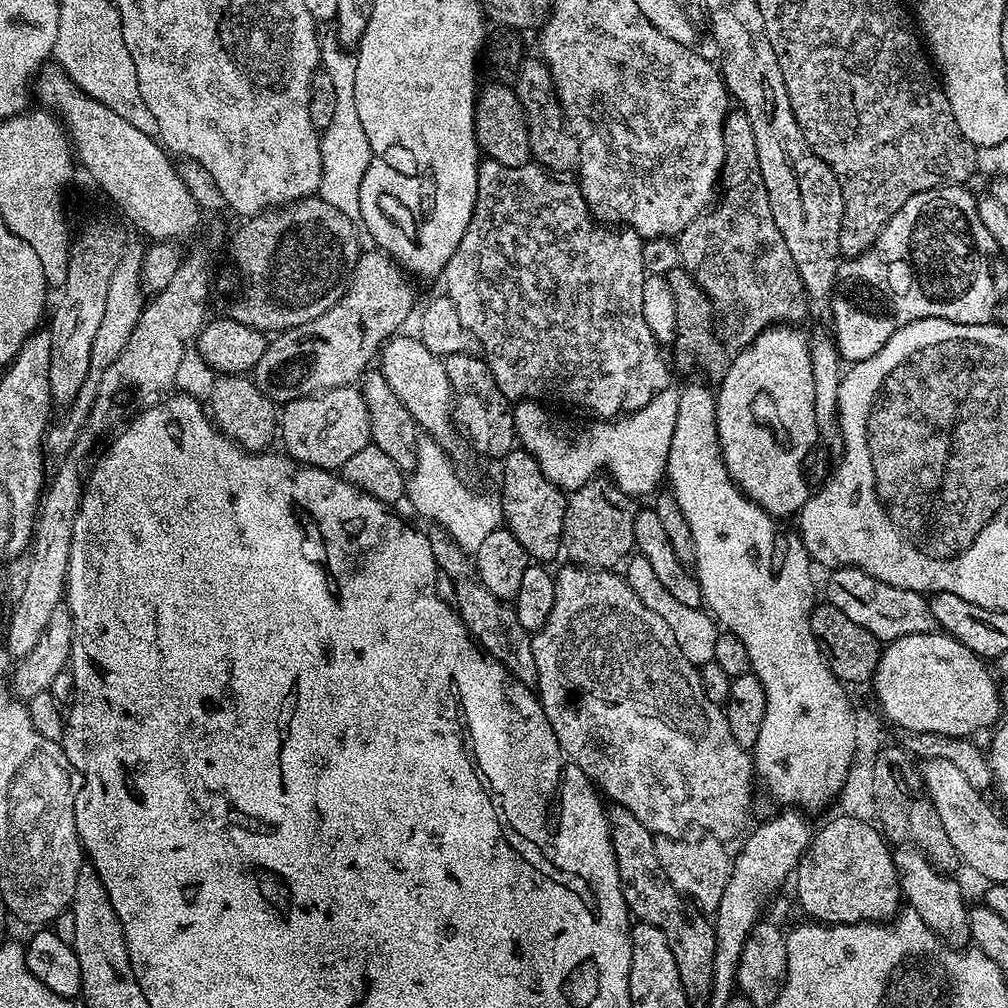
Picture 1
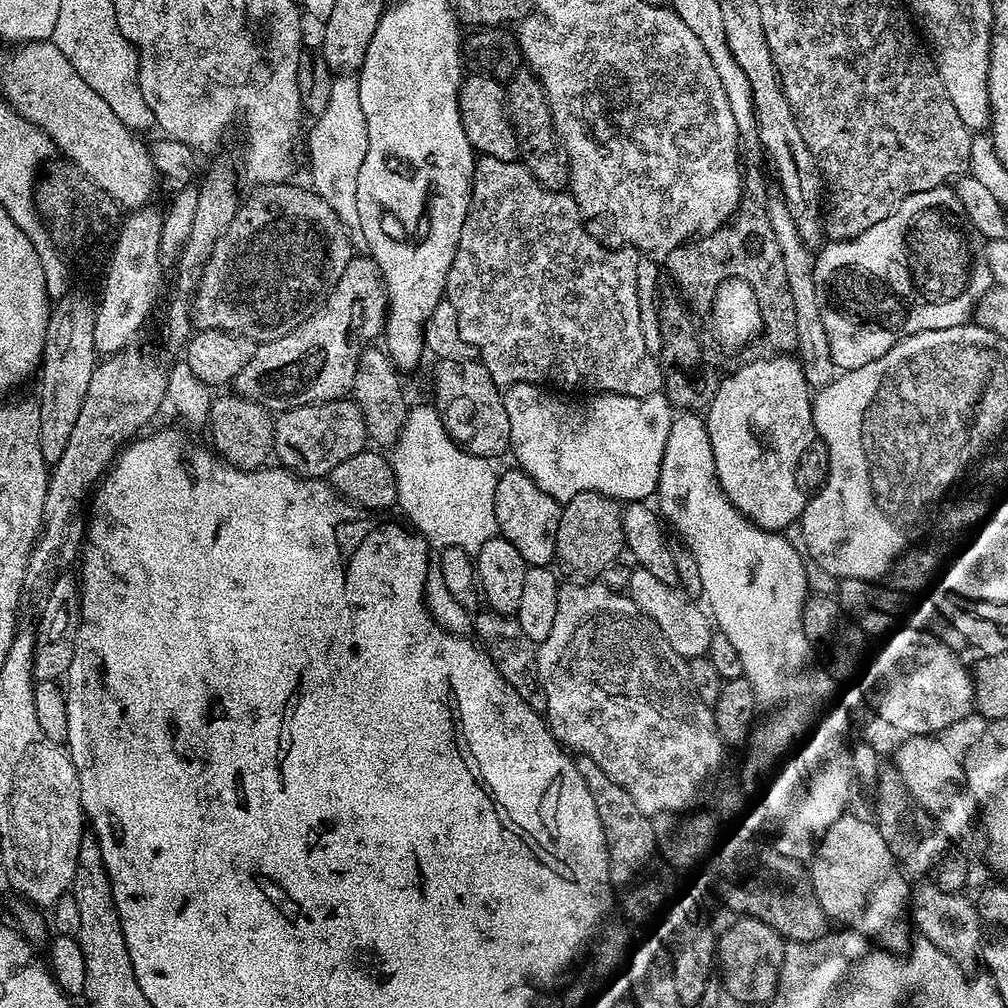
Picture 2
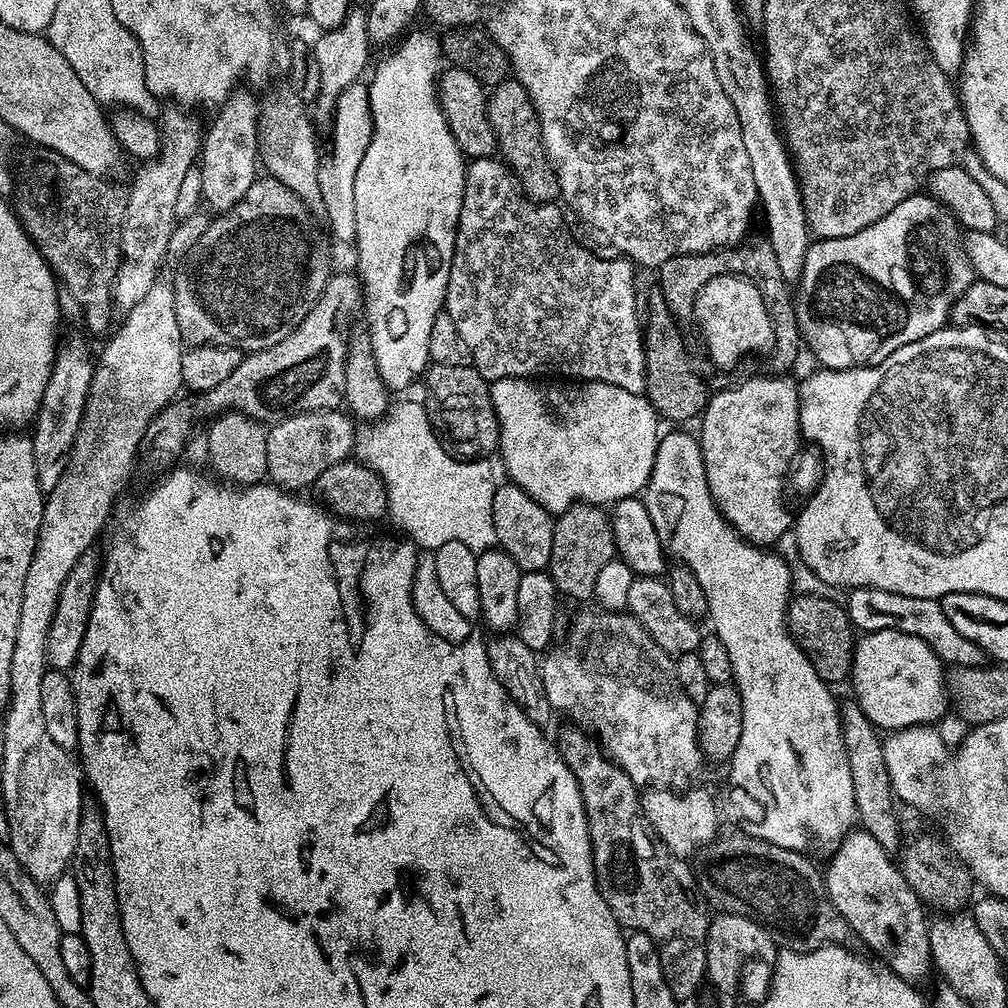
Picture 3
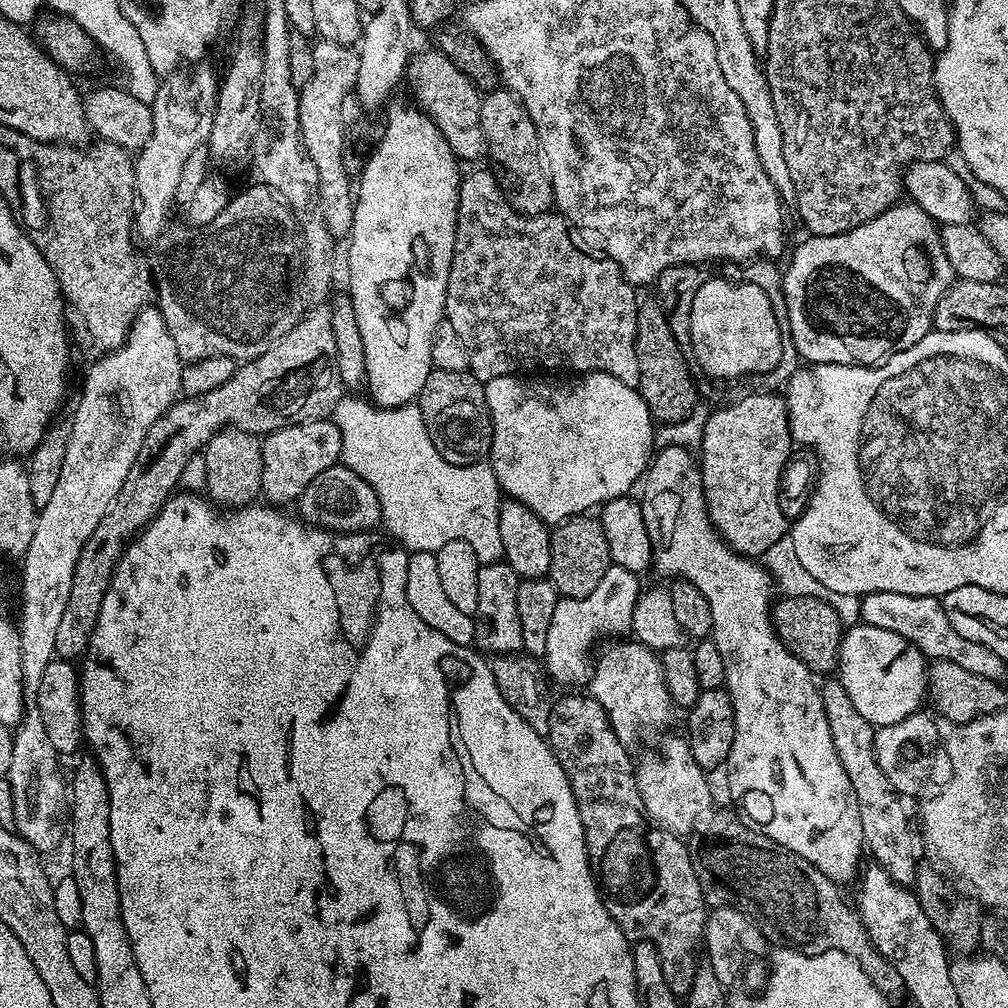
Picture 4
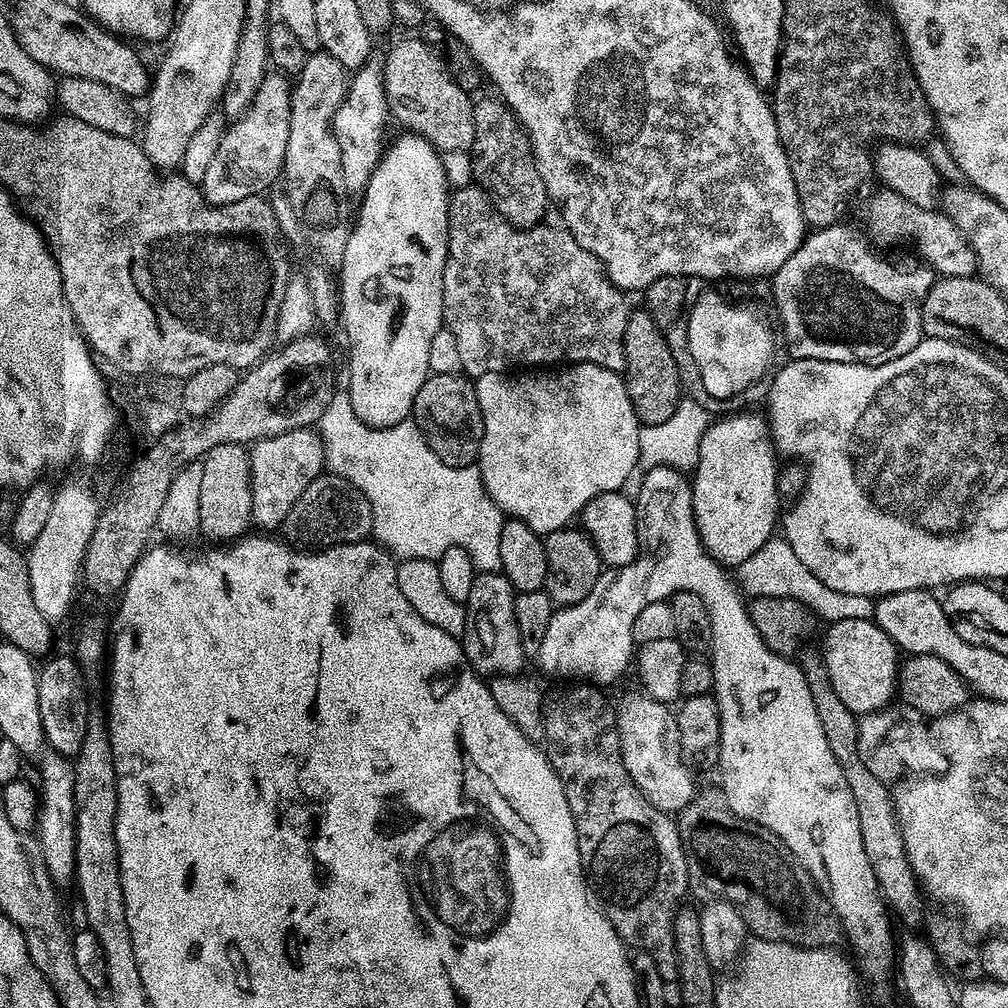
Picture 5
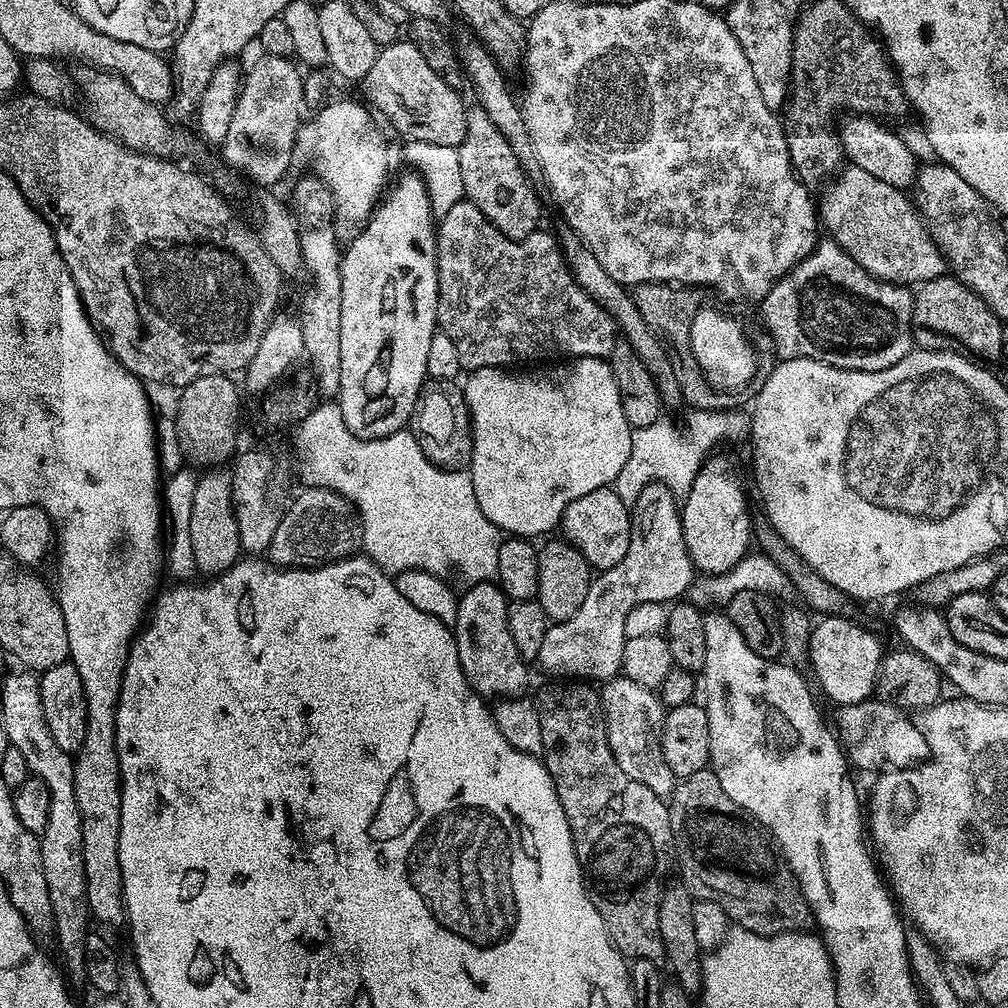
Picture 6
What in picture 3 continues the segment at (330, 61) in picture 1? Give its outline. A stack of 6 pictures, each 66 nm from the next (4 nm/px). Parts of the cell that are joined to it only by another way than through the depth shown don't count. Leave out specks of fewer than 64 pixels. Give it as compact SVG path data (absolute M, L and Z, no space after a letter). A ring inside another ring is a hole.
M363 81L352 83L338 96L330 123L332 123L330 156L321 165L319 174L324 214L331 237L337 243L338 241L351 243L356 237L354 179L358 174L359 163L366 154L369 140L373 136L373 116L370 110L369 92Z

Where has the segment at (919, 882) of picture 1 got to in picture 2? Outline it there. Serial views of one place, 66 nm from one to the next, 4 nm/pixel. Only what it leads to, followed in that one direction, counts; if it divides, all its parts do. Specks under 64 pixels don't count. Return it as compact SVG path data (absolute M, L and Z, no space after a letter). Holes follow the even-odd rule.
M920 882L910 892L910 918L918 929L919 935L925 940L934 942L942 954L949 956L951 960L965 962L964 960L976 960L978 949L982 943L980 927L982 921L976 913L976 905L971 899L960 896L959 891L940 888L936 884Z

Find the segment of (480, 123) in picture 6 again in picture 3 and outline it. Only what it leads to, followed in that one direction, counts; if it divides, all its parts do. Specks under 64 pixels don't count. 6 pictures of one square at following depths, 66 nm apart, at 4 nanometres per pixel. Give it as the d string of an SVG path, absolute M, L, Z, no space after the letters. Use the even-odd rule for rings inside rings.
M514 78L503 80L491 89L488 97L488 117L496 135L496 147L505 164L511 168L521 190L537 204L555 201L560 194L556 171L548 161L542 142L538 114L530 102L530 94Z

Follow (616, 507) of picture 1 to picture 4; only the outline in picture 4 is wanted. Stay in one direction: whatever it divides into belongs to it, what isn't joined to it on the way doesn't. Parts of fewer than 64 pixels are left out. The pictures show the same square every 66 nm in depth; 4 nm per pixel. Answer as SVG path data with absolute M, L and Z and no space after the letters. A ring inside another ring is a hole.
M591 515L572 516L569 520L555 525L550 532L550 570L547 579L556 588L557 597L565 600L581 600L586 598L598 586L602 574L612 564L610 548L606 536L600 526L599 519Z

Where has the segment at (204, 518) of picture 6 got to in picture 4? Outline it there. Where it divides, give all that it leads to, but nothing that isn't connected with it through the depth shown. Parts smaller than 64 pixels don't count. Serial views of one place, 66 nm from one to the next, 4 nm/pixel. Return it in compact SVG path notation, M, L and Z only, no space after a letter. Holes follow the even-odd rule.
M223 428L204 447L206 460L206 496L213 505L224 510L246 508L261 495L262 450L261 437L237 428Z

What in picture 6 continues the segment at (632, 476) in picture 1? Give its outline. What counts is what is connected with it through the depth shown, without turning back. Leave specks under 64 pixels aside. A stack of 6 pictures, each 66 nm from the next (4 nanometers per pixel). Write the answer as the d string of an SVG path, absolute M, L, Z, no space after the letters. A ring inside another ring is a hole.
M577 356L565 359L563 362L553 363L551 366L540 366L537 372L524 372L528 370L509 370L508 368L477 368L471 373L468 381L463 381L462 391L464 401L468 407L468 417L472 420L472 462L470 475L474 494L478 498L478 506L482 514L501 533L512 538L547 537L551 528L555 529L564 517L566 506L582 494L590 494L590 490L598 490L615 485L618 474L627 464L631 452L631 436L633 428L626 422L626 414L622 412L622 398L618 394L618 382L614 382L611 363L607 359L599 360L589 356Z

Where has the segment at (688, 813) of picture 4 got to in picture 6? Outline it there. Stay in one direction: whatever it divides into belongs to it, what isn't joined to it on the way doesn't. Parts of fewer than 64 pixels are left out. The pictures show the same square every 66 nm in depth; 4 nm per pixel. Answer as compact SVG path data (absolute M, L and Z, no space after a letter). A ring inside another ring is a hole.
M617 674L612 679L603 681L599 693L604 707L610 750L618 766L622 766L622 774L630 774L634 782L650 786L650 790L654 790L654 794L658 794L661 798L671 797L678 783L678 777L670 770L670 766L666 766L666 758L660 745L666 711L661 697L653 689L638 686L638 682L623 674Z

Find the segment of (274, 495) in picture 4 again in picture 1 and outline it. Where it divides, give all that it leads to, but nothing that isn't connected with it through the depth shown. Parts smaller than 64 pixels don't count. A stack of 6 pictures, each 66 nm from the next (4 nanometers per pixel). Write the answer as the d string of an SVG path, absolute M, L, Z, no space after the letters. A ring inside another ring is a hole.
M356 386L331 388L328 392L317 392L315 396L298 398L283 405L278 412L278 440L284 443L283 451L298 463L309 464L311 468L343 469L344 463L365 448L371 439L370 414L366 410L364 396Z

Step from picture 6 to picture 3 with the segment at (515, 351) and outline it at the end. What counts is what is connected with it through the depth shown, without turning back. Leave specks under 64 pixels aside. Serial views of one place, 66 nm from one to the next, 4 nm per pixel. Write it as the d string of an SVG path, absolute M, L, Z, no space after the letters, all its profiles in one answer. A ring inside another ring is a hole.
M490 156L475 157L467 165L464 173L464 193L462 194L462 210L456 227L456 245L454 258L450 262L450 278L448 279L448 293L444 299L444 308L454 318L454 326L458 326L458 334L470 346L472 367L482 374L482 378L489 382L502 378L571 378L576 382L597 380L606 382L610 386L622 386L622 390L630 390L630 394L644 394L648 391L646 378L646 354L644 353L644 333L642 331L641 313L636 313L636 272L631 260L615 258L607 260L604 256L595 256L588 248L583 248L574 237L568 233L564 225L565 213L556 209L555 203L537 204L529 200L521 190L516 175L503 159Z

